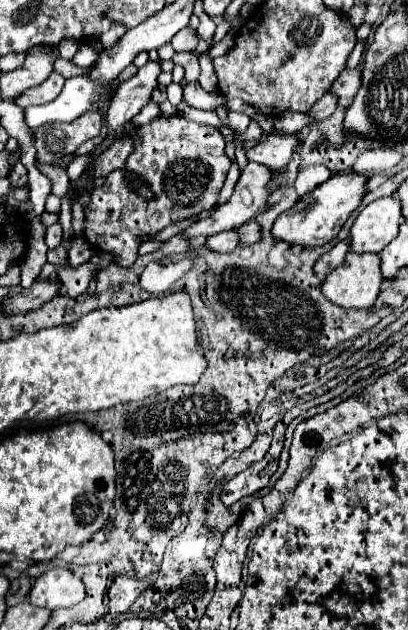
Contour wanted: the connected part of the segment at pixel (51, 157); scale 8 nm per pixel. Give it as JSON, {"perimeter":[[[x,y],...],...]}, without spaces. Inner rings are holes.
{"perimeter":[[[90,110],[70,124],[52,122],[36,130],[36,160],[40,164],[56,164],[66,154],[76,152],[86,140],[98,136],[100,132],[100,112]]]}

